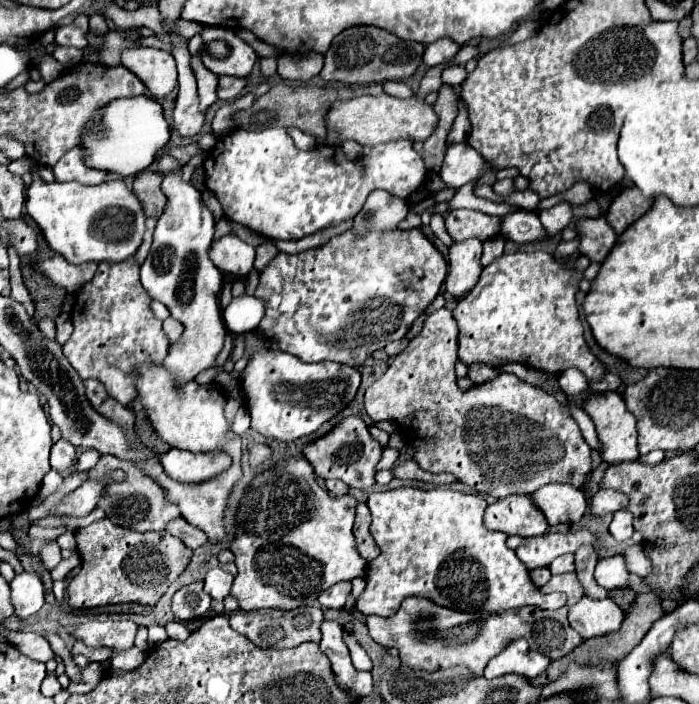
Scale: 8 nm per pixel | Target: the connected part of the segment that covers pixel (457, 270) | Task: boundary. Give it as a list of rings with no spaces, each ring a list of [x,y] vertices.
[[[468,238],[466,242],[454,242],[448,254],[448,276],[446,276],[446,292],[454,298],[462,296],[470,290],[480,278],[480,256],[482,242],[478,238]]]

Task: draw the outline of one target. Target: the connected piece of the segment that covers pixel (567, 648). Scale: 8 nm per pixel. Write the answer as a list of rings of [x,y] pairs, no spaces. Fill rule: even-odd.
[[[560,574],[552,576],[550,582],[540,588],[542,592],[566,592],[568,602],[560,610],[538,610],[532,606],[520,610],[506,610],[500,614],[466,614],[456,612],[444,606],[430,602],[428,598],[410,596],[402,602],[400,610],[392,618],[382,616],[368,616],[366,626],[370,626],[370,636],[384,648],[396,648],[402,660],[402,666],[410,668],[424,668],[424,670],[442,670],[452,668],[458,664],[468,666],[476,676],[482,676],[484,666],[492,656],[496,656],[502,646],[516,638],[526,638],[530,648],[550,656],[552,660],[562,658],[564,654],[572,652],[580,642],[580,634],[570,628],[568,624],[568,608],[574,606],[582,596],[584,590],[576,578],[576,574]]]

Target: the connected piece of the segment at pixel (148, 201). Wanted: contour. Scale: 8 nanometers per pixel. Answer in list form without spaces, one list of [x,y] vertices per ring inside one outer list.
[[[144,170],[134,178],[134,194],[138,194],[138,200],[142,202],[142,210],[146,210],[146,216],[158,218],[164,212],[166,206],[166,196],[160,190],[162,184],[162,174]]]

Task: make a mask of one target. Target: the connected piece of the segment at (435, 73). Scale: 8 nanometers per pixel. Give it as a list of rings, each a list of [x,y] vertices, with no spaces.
[[[436,66],[436,68],[430,68],[428,74],[422,78],[422,84],[420,84],[420,90],[416,94],[418,100],[424,100],[424,96],[428,92],[436,92],[440,89],[443,82],[441,80],[442,66]]]

